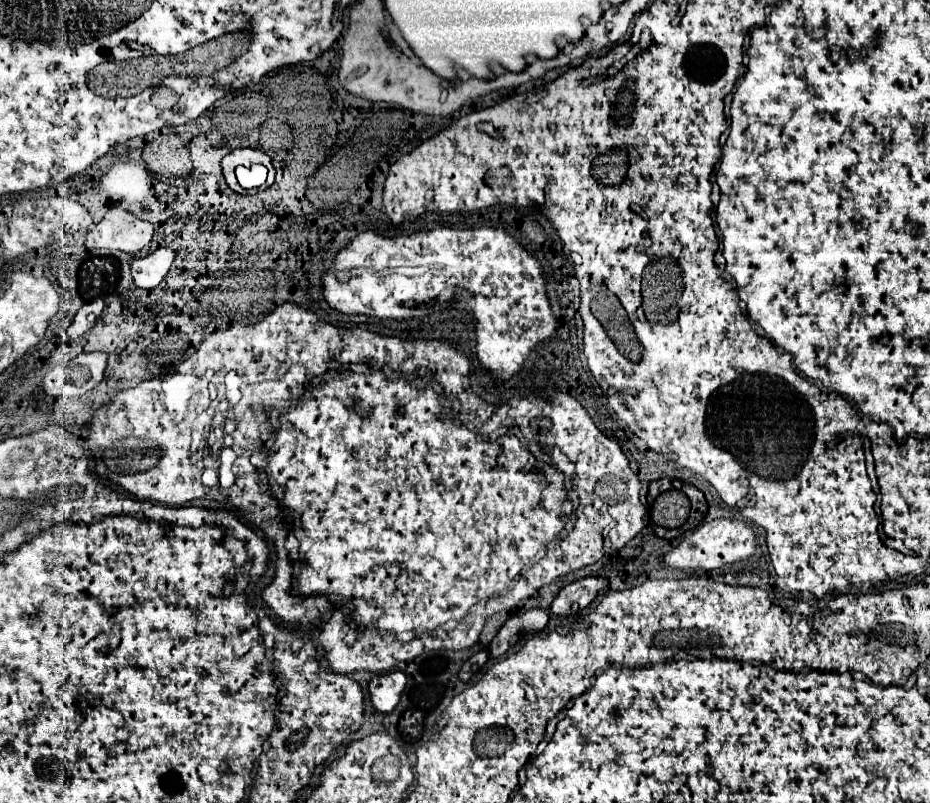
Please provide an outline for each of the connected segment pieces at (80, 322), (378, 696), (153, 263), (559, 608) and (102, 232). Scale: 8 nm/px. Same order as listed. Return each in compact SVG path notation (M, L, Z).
M96 298L96 300L84 304L84 306L78 310L78 314L74 316L74 320L72 320L70 328L68 328L68 338L74 340L74 338L82 336L86 330L90 330L90 328L94 326L96 318L102 314L102 308L104 308L102 298Z
M388 672L374 676L368 684L370 702L378 712L392 712L400 700L400 694L406 686L406 674L404 672Z
M158 248L156 252L144 258L136 258L132 262L132 278L136 286L144 290L156 288L168 274L172 260L174 260L174 252L170 248Z
M592 576L580 578L580 580L576 580L576 582L572 582L560 590L556 600L552 602L550 612L554 616L570 616L570 612L574 608L584 610L596 600L596 596L602 588L604 588L602 578L592 578Z
M114 206L104 214L104 218L94 228L88 230L86 246L134 254L146 248L146 244L152 240L152 232L152 224Z

